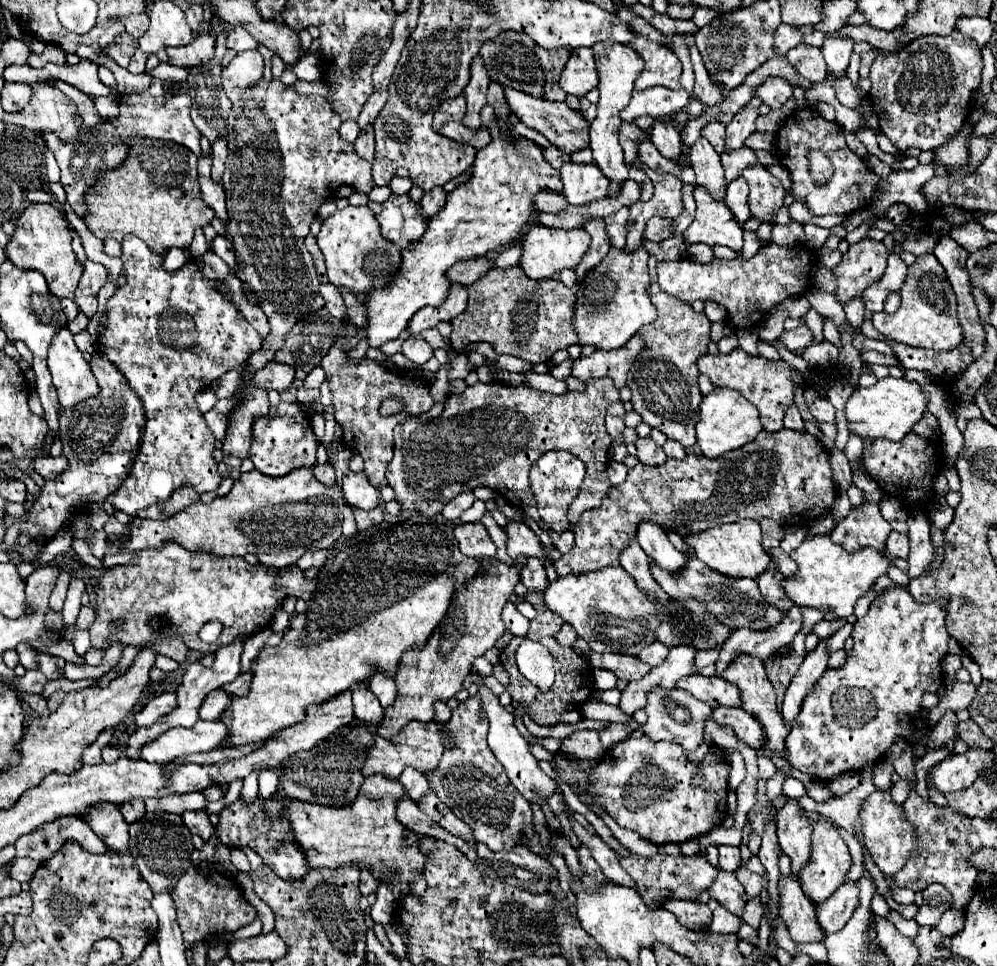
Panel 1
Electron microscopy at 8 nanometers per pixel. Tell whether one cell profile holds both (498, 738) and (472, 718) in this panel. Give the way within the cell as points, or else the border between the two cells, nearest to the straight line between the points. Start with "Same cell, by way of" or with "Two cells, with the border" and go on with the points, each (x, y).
Two cells, with the border (478, 695), (480, 696), (483, 712), (489, 723), (489, 748), (491, 748), (495, 758), (505, 768), (511, 784), (533, 806)

